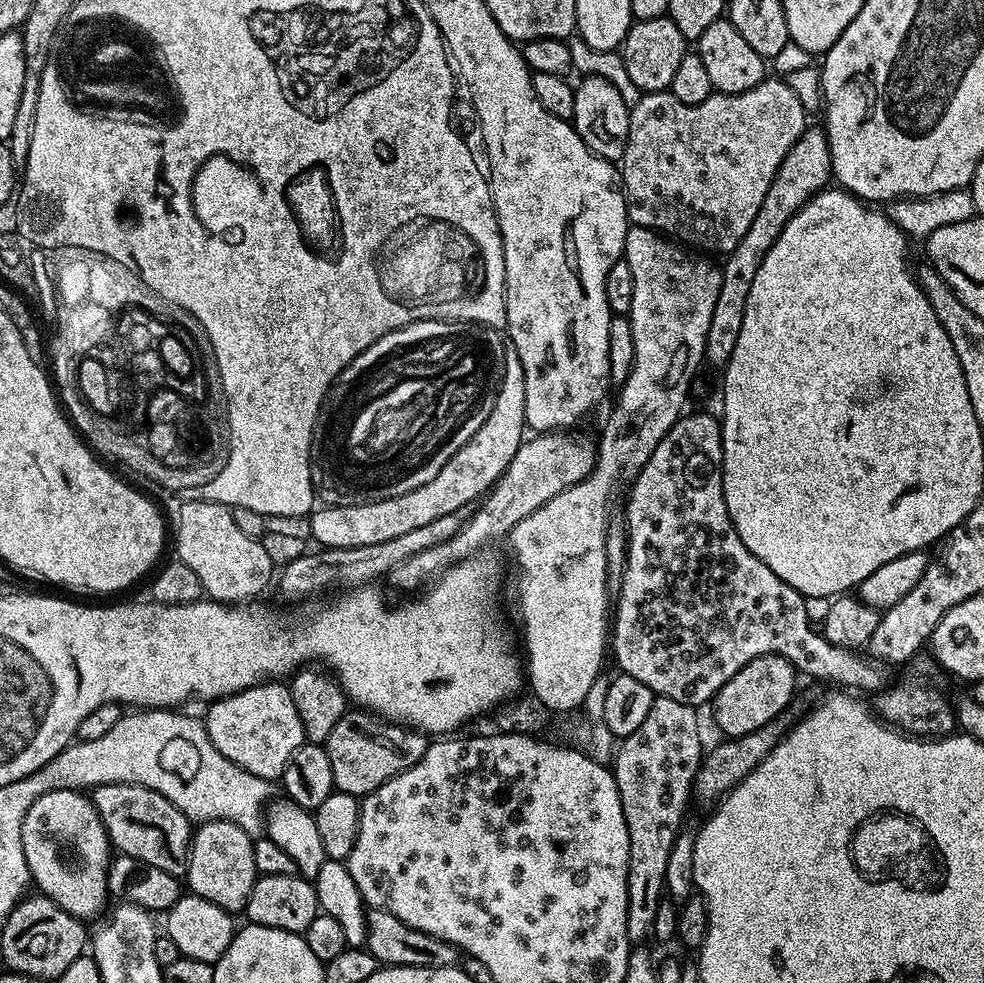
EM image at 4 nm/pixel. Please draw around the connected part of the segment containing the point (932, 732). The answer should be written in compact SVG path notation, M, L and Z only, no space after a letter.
M917 658L907 669L908 676L889 683L888 687L875 693L874 711L885 724L905 733L921 738L939 738L955 733L958 728L953 701L939 688L942 669L935 659Z

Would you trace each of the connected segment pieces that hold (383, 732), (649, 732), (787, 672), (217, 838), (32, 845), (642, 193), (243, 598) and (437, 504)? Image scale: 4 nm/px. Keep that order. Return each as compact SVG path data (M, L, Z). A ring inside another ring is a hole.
M349 710L330 730L327 742L330 770L334 770L334 789L357 798L369 796L390 778L414 766L426 754L429 737L415 728L393 724L390 720L363 710Z
M656 696L642 724L632 734L621 739L614 752L614 775L618 794L622 798L622 814L626 818L630 838L626 930L629 941L636 946L643 945L644 939L648 940L653 935L655 914L665 891L667 858L670 857L676 836L682 831L688 796L690 800L696 783L696 771L700 769L702 748L700 752L700 720L696 717L696 712L697 709L693 705L674 702L674 698Z
M766 654L746 662L722 690L714 693L716 705L713 706L712 712L716 715L716 724L724 731L725 737L745 736L758 726L766 726L775 716L789 707L792 695L796 692L796 679L798 673L796 667L786 658Z
M205 820L193 831L192 844L188 848L188 871L186 873L186 888L193 896L206 898L206 902L214 902L229 914L243 913L248 907L250 890L254 890L258 873L254 866L253 837L246 834L234 822L229 820Z
M54 788L40 795L34 802L34 806L30 806L22 822L22 850L26 854L32 884L40 887L37 889L43 895L50 897L71 916L91 922L100 911L103 913L109 907L110 861L114 855L114 849L98 810L83 791L75 788Z
M766 78L758 82L758 86L738 94L713 91L706 102L697 104L678 102L678 98L667 91L643 93L640 101L631 105L622 161L622 187L632 224L653 228L705 253L727 254L742 242L746 230L750 230L750 222L754 222L762 207L766 190L770 190L770 182L774 182L774 174L778 174L782 166L782 158L786 158L790 146L798 142L806 127L803 102L794 94L787 79L773 79Z
M185 500L176 512L175 559L198 574L198 582L202 582L207 599L239 605L255 601L259 597L256 595L274 580L274 567L261 541L249 538L236 525L227 504L213 500Z
M508 342L504 344L504 373L500 389L494 398L494 406L490 410L486 422L482 422L482 426L478 426L474 435L448 459L446 466L442 466L442 470L438 470L438 474L434 474L434 478L430 478L430 482L426 482L406 494L398 494L394 498L365 500L358 504L336 502L333 503L333 508L317 507L310 516L312 540L315 543L320 543L317 545L321 549L374 546L374 542L390 542L390 538L399 538L401 534L407 534L409 530L415 530L417 526L427 526L430 522L434 522L434 518L442 518L442 514L451 514L452 511L458 510L458 506L475 505L495 486L496 480L506 470L506 466L510 466L510 458L514 458L514 454L518 454L525 439L526 378L522 374L522 362L518 358L518 350L514 350L512 343Z

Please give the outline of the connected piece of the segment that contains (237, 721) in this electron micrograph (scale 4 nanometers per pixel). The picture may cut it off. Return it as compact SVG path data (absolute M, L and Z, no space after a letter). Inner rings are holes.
M284 682L256 684L233 696L223 696L207 705L208 716L203 717L204 729L212 745L230 762L242 770L250 770L258 778L276 782L290 762L290 754L306 743L302 718L294 707L291 687Z

